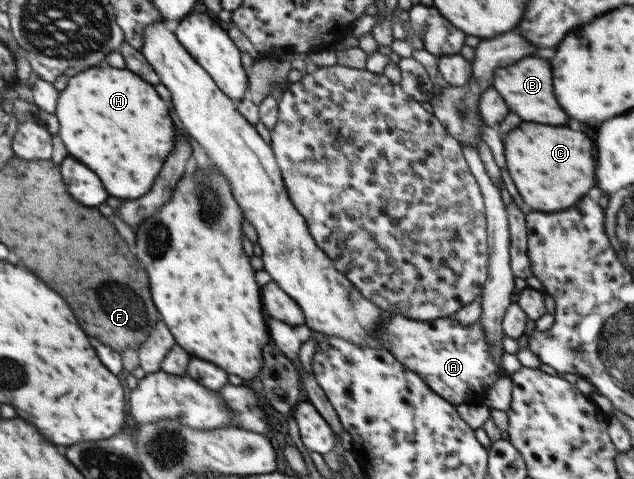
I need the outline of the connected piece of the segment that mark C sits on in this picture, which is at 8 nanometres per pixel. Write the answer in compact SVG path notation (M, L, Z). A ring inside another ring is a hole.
M523 122L505 136L505 156L511 178L527 210L557 212L572 207L595 188L593 142L583 132L561 126Z

